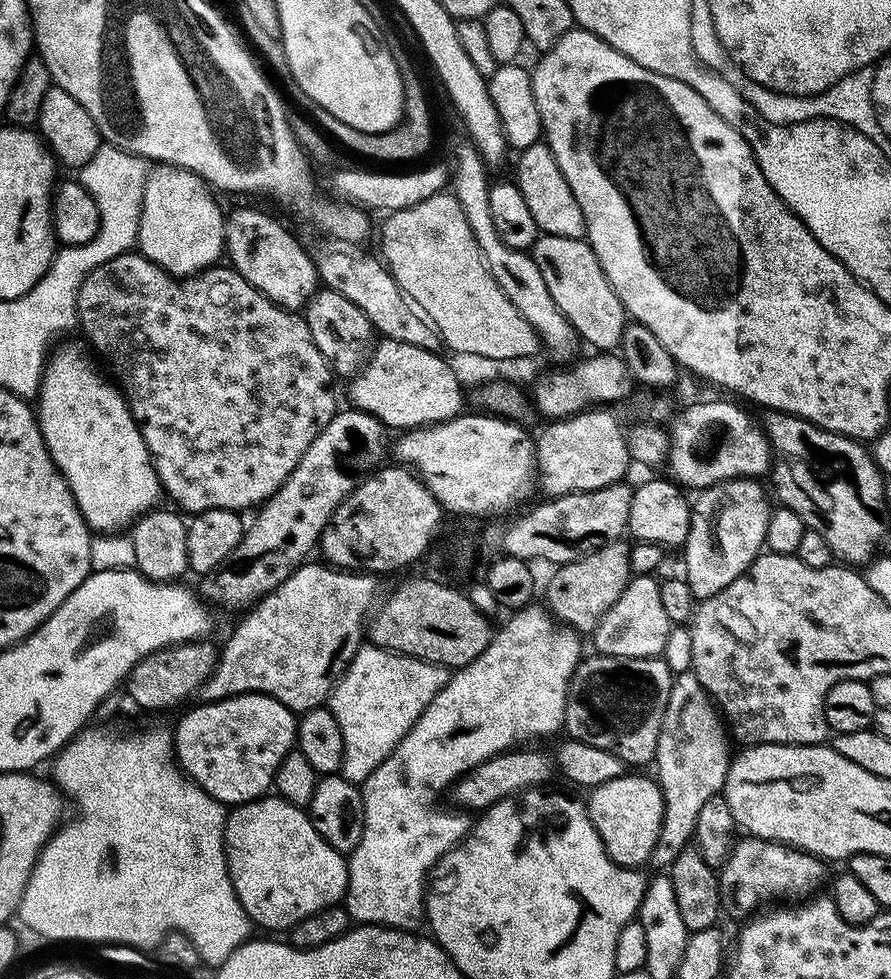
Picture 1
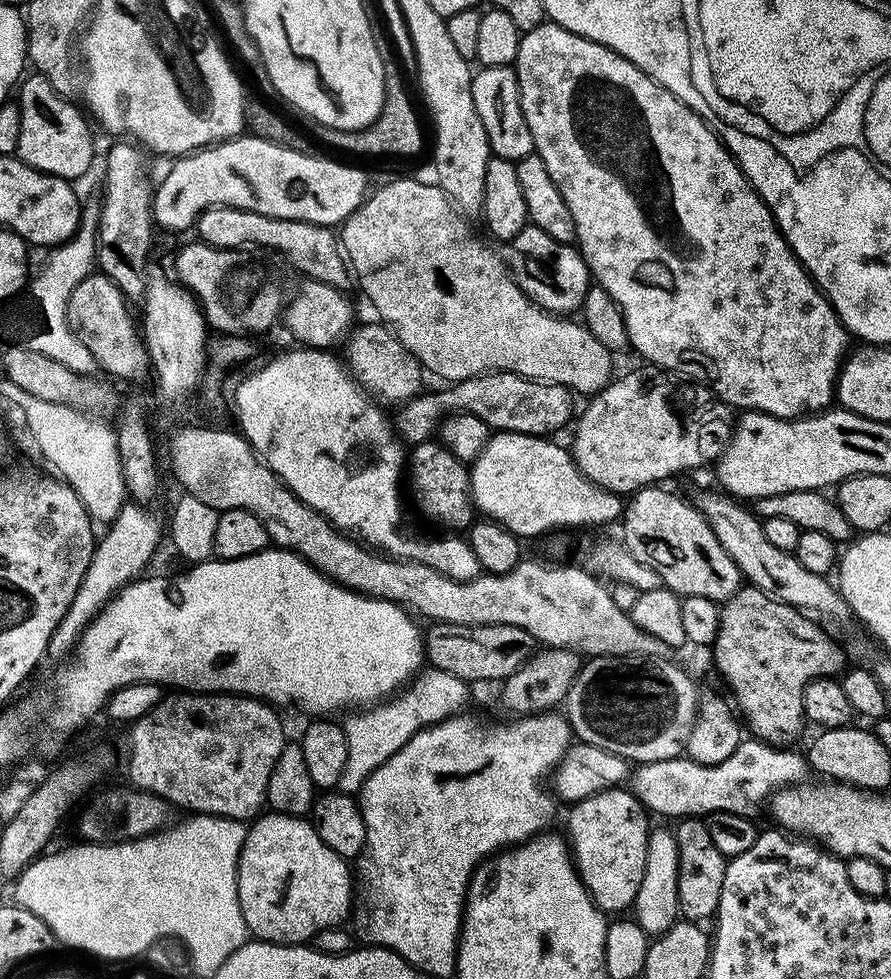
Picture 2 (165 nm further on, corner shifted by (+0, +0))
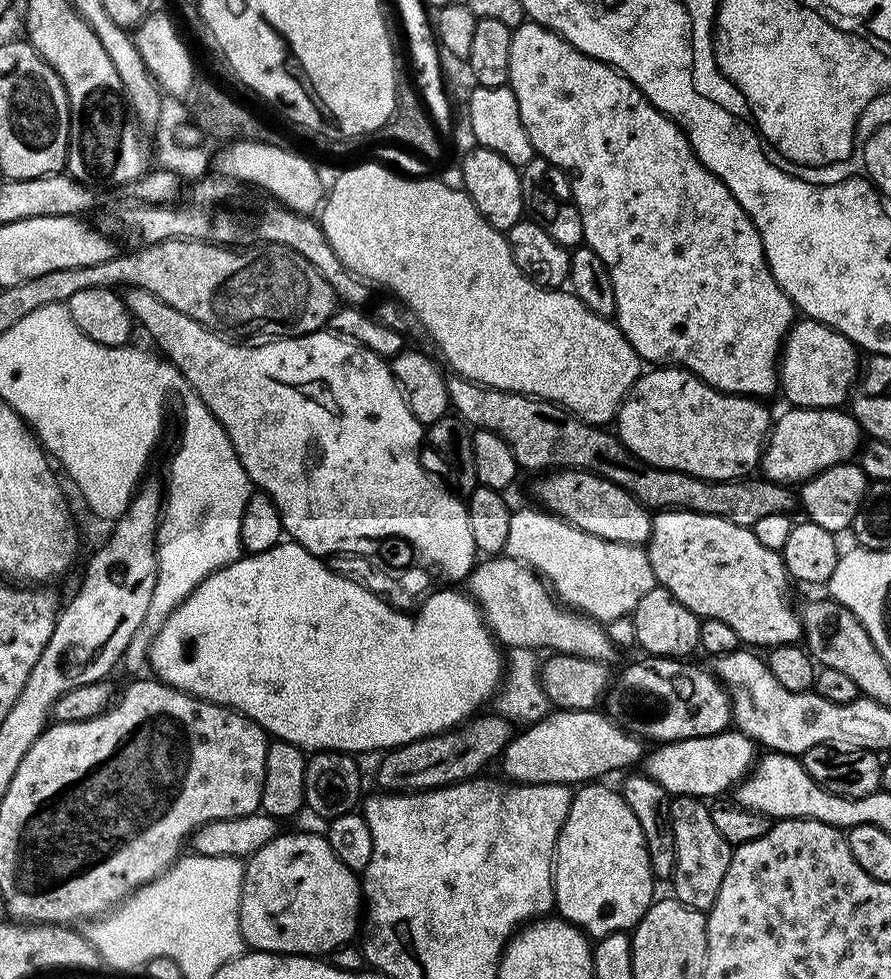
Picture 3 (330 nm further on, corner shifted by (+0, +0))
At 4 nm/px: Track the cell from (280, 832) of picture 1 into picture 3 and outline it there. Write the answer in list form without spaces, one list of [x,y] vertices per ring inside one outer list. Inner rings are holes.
[[[288,832],[285,834],[277,834],[270,842],[266,842],[266,846],[262,846],[262,850],[255,852],[253,856],[247,857],[244,864],[244,885],[240,891],[240,933],[244,939],[245,945],[249,949],[257,952],[277,952],[280,956],[310,956],[313,958],[324,958],[331,954],[335,948],[340,948],[343,944],[353,943],[354,937],[357,935],[358,929],[362,924],[362,884],[358,879],[357,873],[352,872],[346,866],[342,866],[342,862],[338,858],[338,854],[334,854],[334,850],[330,850],[327,839],[323,835],[315,836],[312,832]]]

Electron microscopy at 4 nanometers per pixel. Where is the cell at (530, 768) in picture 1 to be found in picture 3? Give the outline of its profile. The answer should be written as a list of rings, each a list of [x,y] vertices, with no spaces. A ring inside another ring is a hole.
[[[739,730],[719,732],[713,736],[690,738],[689,740],[670,740],[647,753],[642,760],[643,775],[649,776],[658,786],[662,786],[673,797],[698,796],[701,798],[719,797],[748,775],[758,756],[754,741]]]

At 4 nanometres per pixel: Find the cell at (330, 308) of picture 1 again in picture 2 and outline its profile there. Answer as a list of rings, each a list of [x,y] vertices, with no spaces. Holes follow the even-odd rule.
[[[383,322],[375,323],[364,324],[361,328],[360,325],[353,327],[350,335],[347,337],[348,356],[346,355],[346,363],[348,371],[355,376],[356,381],[364,387],[364,391],[369,396],[383,402],[385,405],[399,406],[405,404],[408,400],[413,400],[415,396],[421,395],[422,387],[420,388],[420,383],[423,382],[425,373],[422,371],[419,362],[414,358],[414,354],[401,342],[399,336],[387,324]]]

